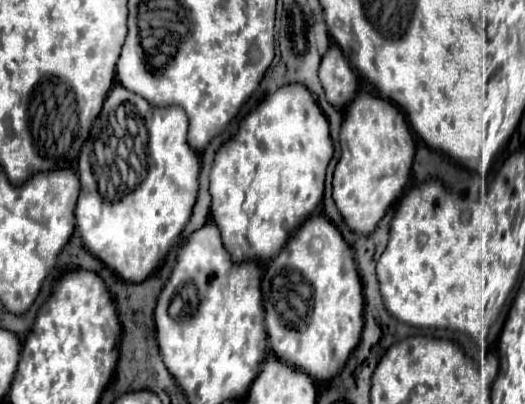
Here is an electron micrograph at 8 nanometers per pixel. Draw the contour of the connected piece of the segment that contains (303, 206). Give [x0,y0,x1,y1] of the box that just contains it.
[210,83,334,261]

